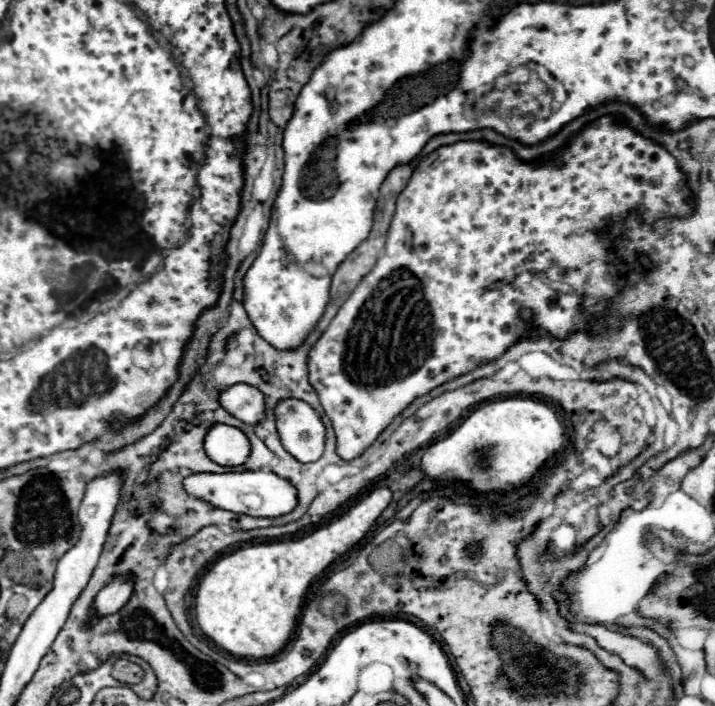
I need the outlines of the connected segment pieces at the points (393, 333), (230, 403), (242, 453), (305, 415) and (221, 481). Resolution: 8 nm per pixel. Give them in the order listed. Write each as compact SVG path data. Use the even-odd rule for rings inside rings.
M604 115L596 123L580 131L580 137L572 141L572 149L564 153L564 165L560 165L560 169L544 169L544 165L520 165L520 161L516 161L516 157L508 153L508 147L496 147L484 141L458 141L454 145L438 147L434 153L424 157L414 169L404 193L400 193L396 201L396 213L388 231L384 255L378 257L374 269L350 293L350 297L344 301L336 317L330 321L326 331L308 353L308 379L326 415L332 421L338 439L338 455L346 461L358 457L368 445L374 443L380 431L416 397L426 395L444 381L472 371L492 357L500 357L512 345L512 341L520 337L522 307L532 309L532 313L536 313L536 325L548 329L548 333L552 333L554 337L566 337L572 329L584 329L584 323L590 319L590 315L602 313L608 297L612 297L620 289L612 281L614 269L608 265L608 237L612 237L612 233L620 233L620 217L629 215L629 210L636 210L649 225L662 217L686 217L694 207L690 199L688 201L688 196L690 190L686 185L685 175L680 169L676 169L676 161L672 161L672 157L668 157L668 153L664 153L660 145L640 137L630 127L618 125L612 115ZM604 221L608 221L608 225L614 223L612 229L608 229L608 233L596 233L596 229L600 229Z
M238 383L230 385L228 389L222 389L218 395L218 403L236 419L256 425L260 417L264 417L264 397L258 389L252 389L250 385Z
M218 423L208 429L204 437L204 451L214 463L236 467L248 459L250 443L240 429Z
M282 399L274 407L276 431L284 449L302 463L322 457L324 423L320 415L302 399Z
M242 471L242 473L192 473L182 481L190 497L202 499L214 507L252 515L252 517L280 517L296 507L296 489L288 479L272 471Z

